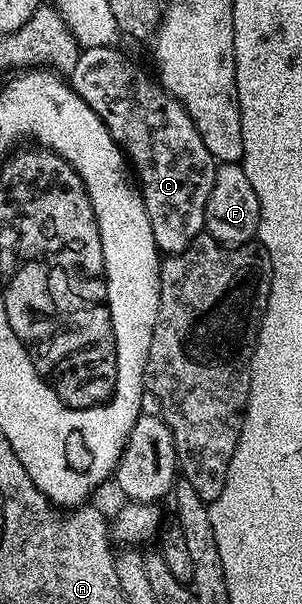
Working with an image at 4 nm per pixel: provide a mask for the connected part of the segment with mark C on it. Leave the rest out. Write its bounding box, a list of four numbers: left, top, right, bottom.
[70,47,218,256]

